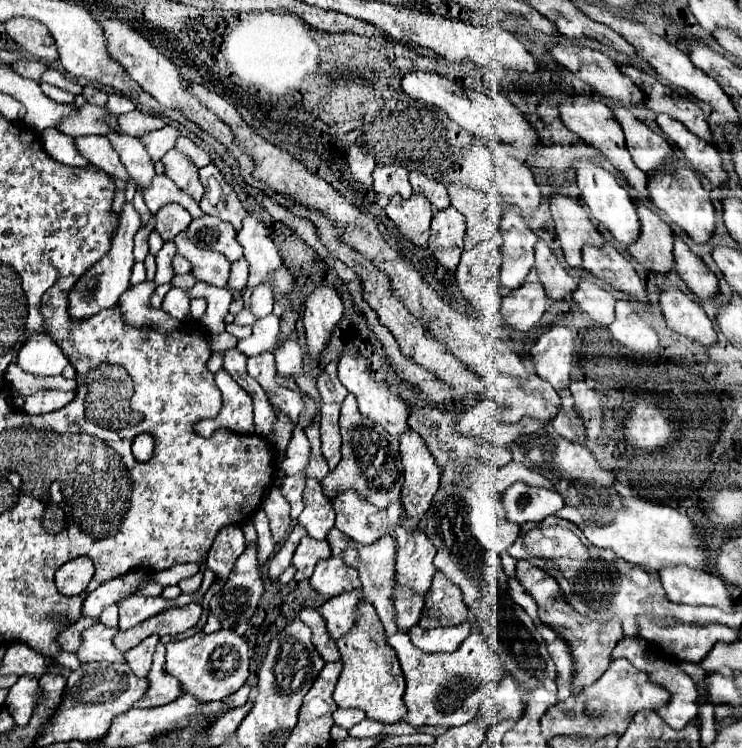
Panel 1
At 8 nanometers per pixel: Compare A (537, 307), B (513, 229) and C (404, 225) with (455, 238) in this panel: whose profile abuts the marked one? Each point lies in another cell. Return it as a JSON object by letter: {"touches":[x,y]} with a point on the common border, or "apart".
{"A":"apart","B":"apart","C":{"touches":[429,228]}}

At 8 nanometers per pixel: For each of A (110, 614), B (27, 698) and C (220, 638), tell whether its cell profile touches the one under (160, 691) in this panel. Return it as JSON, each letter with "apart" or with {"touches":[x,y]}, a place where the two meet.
{"A":"apart","B":"apart","C":{"touches":[171,673]}}

